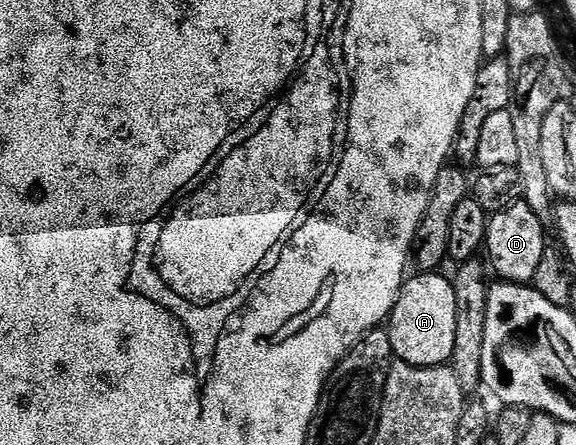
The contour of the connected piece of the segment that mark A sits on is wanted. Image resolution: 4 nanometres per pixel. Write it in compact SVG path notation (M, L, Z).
M439 271L409 275L400 287L400 297L386 321L392 355L399 363L419 368L447 365L454 354L454 338L458 334L458 298L456 285Z

